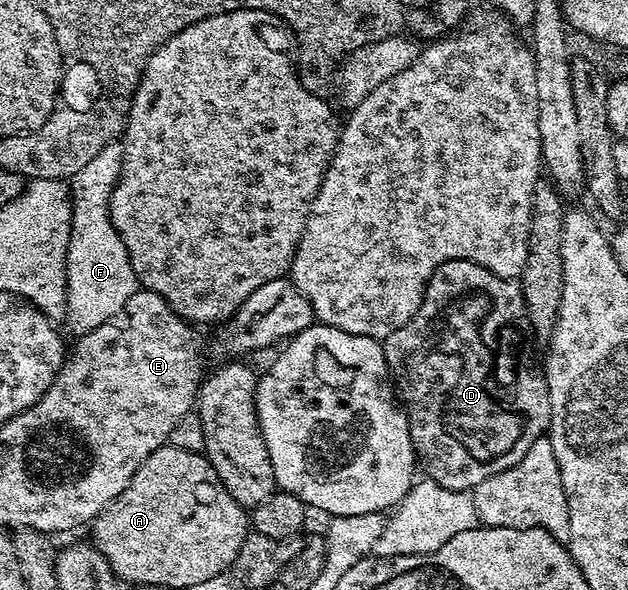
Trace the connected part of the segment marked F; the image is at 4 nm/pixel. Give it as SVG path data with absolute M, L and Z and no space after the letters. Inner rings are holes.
M117 141L108 143L94 157L94 161L86 164L77 175L73 175L70 186L74 192L72 198L72 236L66 253L66 269L68 270L68 306L66 308L66 320L68 327L73 331L73 336L79 337L98 329L110 317L114 317L130 301L130 297L138 290L137 271L133 267L132 253L124 243L124 238L116 231L112 223L112 214L109 207L112 194L116 189L116 183L120 180L120 174L124 169L124 144Z

